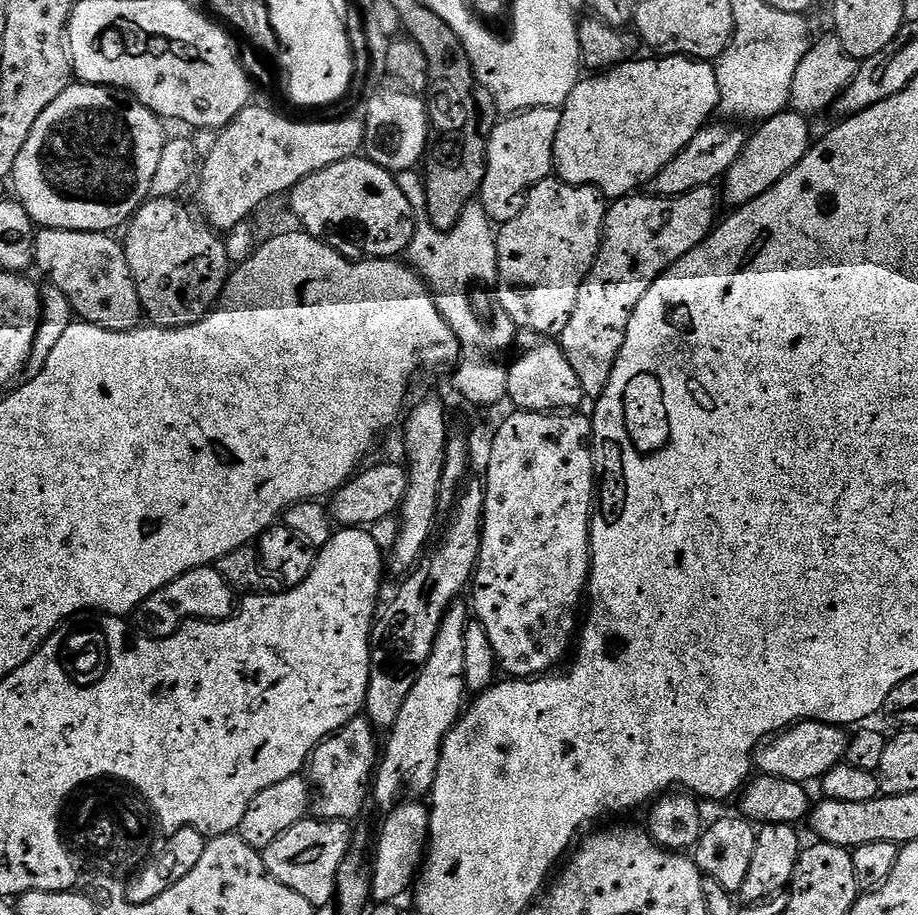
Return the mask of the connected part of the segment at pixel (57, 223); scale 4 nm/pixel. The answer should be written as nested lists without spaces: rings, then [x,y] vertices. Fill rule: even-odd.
[[[73,82],[68,85],[66,90],[62,90],[62,94],[58,94],[58,98],[54,98],[54,102],[50,102],[50,106],[46,106],[46,110],[42,110],[42,114],[34,122],[34,130],[30,130],[30,138],[26,138],[26,146],[22,146],[22,150],[18,154],[18,162],[10,177],[11,183],[14,185],[15,199],[19,200],[20,205],[30,214],[32,223],[41,229],[57,228],[67,232],[111,233],[113,231],[111,228],[116,228],[119,224],[127,225],[140,205],[149,199],[151,183],[154,181],[154,174],[157,173],[158,162],[161,161],[166,141],[163,126],[165,127],[161,117],[154,115],[146,106],[142,106],[142,102],[138,102],[130,92],[99,84]]]

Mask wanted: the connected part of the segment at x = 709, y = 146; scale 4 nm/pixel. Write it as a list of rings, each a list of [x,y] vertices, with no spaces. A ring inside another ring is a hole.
[[[709,123],[700,129],[698,134],[694,134],[692,141],[688,143],[670,162],[666,162],[666,166],[662,166],[659,174],[650,181],[650,188],[655,195],[658,196],[681,196],[690,190],[698,190],[698,186],[706,186],[707,184],[715,185],[717,181],[724,177],[730,170],[730,166],[734,166],[734,162],[738,162],[738,154],[742,154],[744,143],[748,141],[749,133],[743,132],[743,127],[729,126],[727,123],[716,124]]]

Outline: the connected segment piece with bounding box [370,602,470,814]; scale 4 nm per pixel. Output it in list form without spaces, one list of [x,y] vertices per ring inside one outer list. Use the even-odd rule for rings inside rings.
[[[457,602],[446,610],[438,626],[438,634],[434,638],[434,650],[430,650],[430,658],[426,666],[422,666],[422,674],[418,674],[414,690],[410,690],[410,695],[402,705],[398,722],[394,722],[394,726],[387,733],[388,745],[385,748],[383,745],[370,789],[371,799],[374,804],[376,800],[381,813],[389,813],[405,797],[424,798],[431,793],[438,774],[444,739],[466,707],[464,671],[470,608],[467,603],[464,604]]]

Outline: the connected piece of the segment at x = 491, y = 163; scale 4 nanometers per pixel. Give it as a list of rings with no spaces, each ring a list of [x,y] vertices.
[[[531,108],[525,112],[514,112],[507,118],[501,119],[490,134],[486,178],[480,187],[478,202],[485,208],[493,225],[499,226],[506,222],[514,222],[514,218],[518,218],[518,214],[522,214],[526,206],[526,198],[530,189],[538,186],[538,182],[547,180],[553,175],[554,138],[558,138],[560,114],[561,109],[558,108]]]

